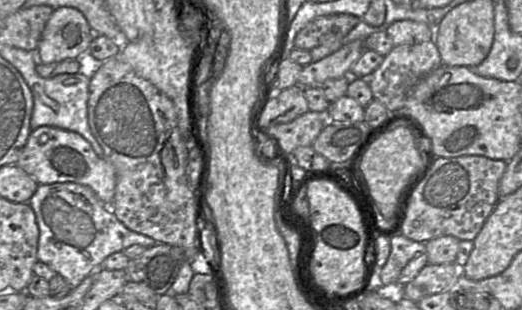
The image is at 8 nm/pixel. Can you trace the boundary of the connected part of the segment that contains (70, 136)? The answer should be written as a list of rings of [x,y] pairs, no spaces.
[[[41,126],[32,130],[16,162],[39,185],[73,182],[90,187],[105,204],[112,204],[116,188],[116,171],[104,157],[98,156],[80,134],[58,127]]]

